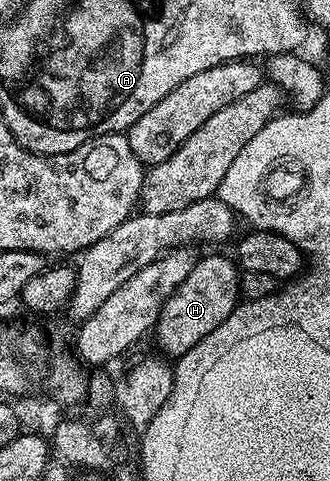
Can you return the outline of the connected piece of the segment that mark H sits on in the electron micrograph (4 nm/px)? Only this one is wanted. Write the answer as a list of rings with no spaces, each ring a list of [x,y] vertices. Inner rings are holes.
[[[203,254],[197,265],[180,281],[180,285],[164,301],[158,314],[158,322],[152,328],[152,335],[158,338],[156,347],[163,356],[177,357],[188,353],[216,325],[224,321],[232,313],[232,309],[240,302],[240,268],[233,258],[226,255]]]

